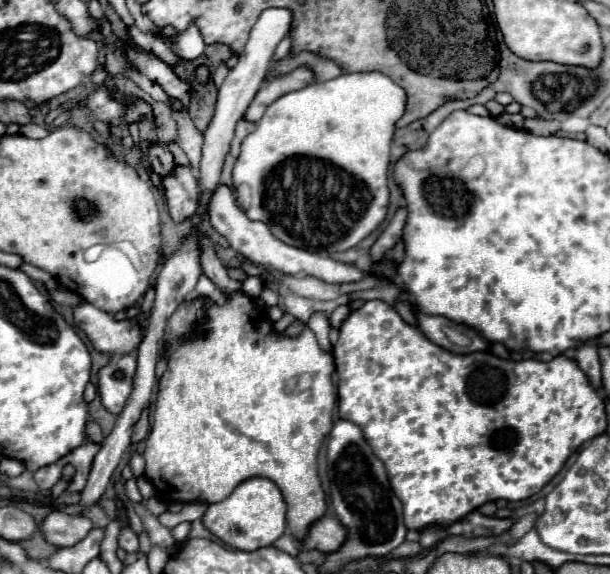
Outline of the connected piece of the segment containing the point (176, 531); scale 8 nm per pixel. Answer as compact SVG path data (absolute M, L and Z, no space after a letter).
M181 522L181 524L177 524L177 526L171 530L173 538L175 538L179 544L185 544L185 542L187 542L189 532L191 532L191 522Z

